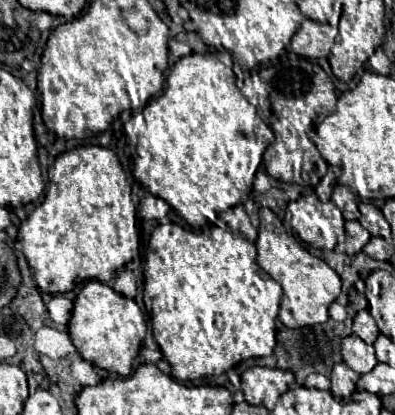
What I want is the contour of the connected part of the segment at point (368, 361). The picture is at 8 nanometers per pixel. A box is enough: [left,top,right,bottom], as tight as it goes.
[341,334,377,374]

